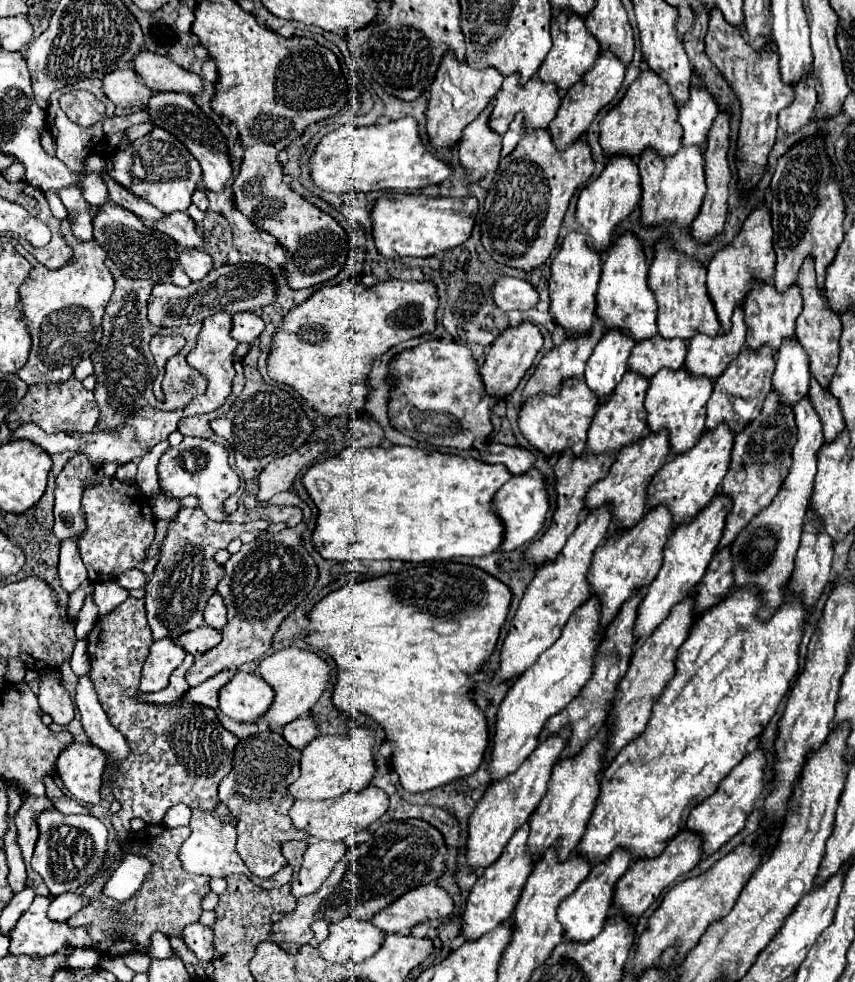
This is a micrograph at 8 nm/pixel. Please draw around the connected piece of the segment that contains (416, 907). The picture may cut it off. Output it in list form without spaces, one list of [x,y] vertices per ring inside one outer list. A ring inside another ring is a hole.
[[[425,884],[413,888],[411,892],[405,892],[399,896],[399,900],[377,912],[371,918],[371,924],[385,934],[409,934],[409,930],[419,922],[447,918],[451,914],[453,900],[447,896],[447,892],[437,884]]]

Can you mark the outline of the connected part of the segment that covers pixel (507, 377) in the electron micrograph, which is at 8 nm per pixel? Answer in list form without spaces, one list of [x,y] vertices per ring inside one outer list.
[[[523,322],[517,328],[507,328],[489,346],[489,352],[485,356],[485,364],[479,368],[479,374],[481,374],[481,380],[485,384],[487,394],[493,396],[493,398],[509,396],[517,388],[517,384],[521,382],[525,372],[531,368],[531,364],[533,364],[537,352],[541,350],[541,346],[543,346],[543,336],[541,336],[541,332],[537,330],[535,324]]]

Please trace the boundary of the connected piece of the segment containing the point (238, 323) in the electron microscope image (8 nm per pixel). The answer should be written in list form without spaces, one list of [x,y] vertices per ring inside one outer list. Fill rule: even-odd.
[[[237,312],[231,316],[231,338],[237,342],[251,344],[257,340],[257,336],[263,332],[265,324],[257,314],[251,312]]]

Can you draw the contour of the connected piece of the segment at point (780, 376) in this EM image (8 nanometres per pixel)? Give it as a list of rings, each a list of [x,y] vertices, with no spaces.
[[[789,340],[777,352],[777,366],[773,372],[773,390],[779,394],[783,406],[795,406],[809,390],[809,358],[797,340]]]

